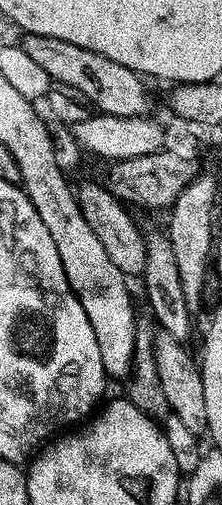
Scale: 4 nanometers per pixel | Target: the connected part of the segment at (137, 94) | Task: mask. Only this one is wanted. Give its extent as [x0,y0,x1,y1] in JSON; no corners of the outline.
[17,33,151,118]

